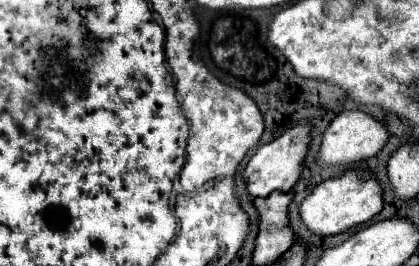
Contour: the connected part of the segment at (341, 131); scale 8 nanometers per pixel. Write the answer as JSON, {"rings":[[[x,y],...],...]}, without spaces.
{"rings":[[[343,110],[327,128],[327,132],[323,134],[323,144],[319,150],[319,162],[323,166],[331,166],[331,164],[351,164],[351,162],[359,162],[365,158],[375,156],[387,142],[389,132],[387,126],[379,120],[375,120],[373,116],[369,116],[363,110]]]}

